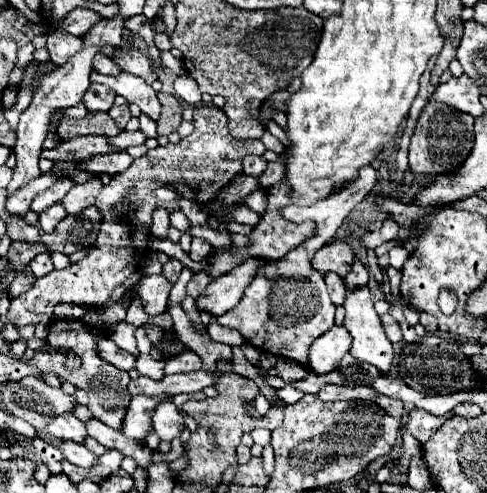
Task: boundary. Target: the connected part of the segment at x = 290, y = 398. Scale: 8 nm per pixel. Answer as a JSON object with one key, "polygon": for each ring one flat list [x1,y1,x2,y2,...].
{"polygon":[[287,384,284,388,276,389,278,396,286,404,293,404,299,401,304,393,298,389,293,388,291,385]]}

